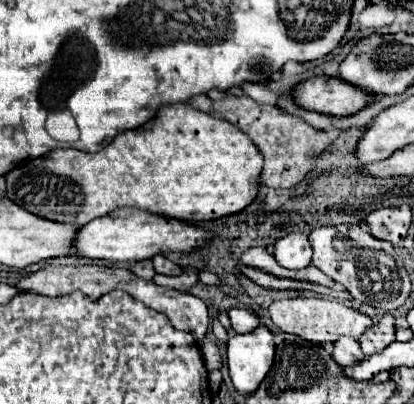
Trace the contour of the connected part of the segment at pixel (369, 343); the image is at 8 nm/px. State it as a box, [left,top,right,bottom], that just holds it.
[361,314,395,356]

